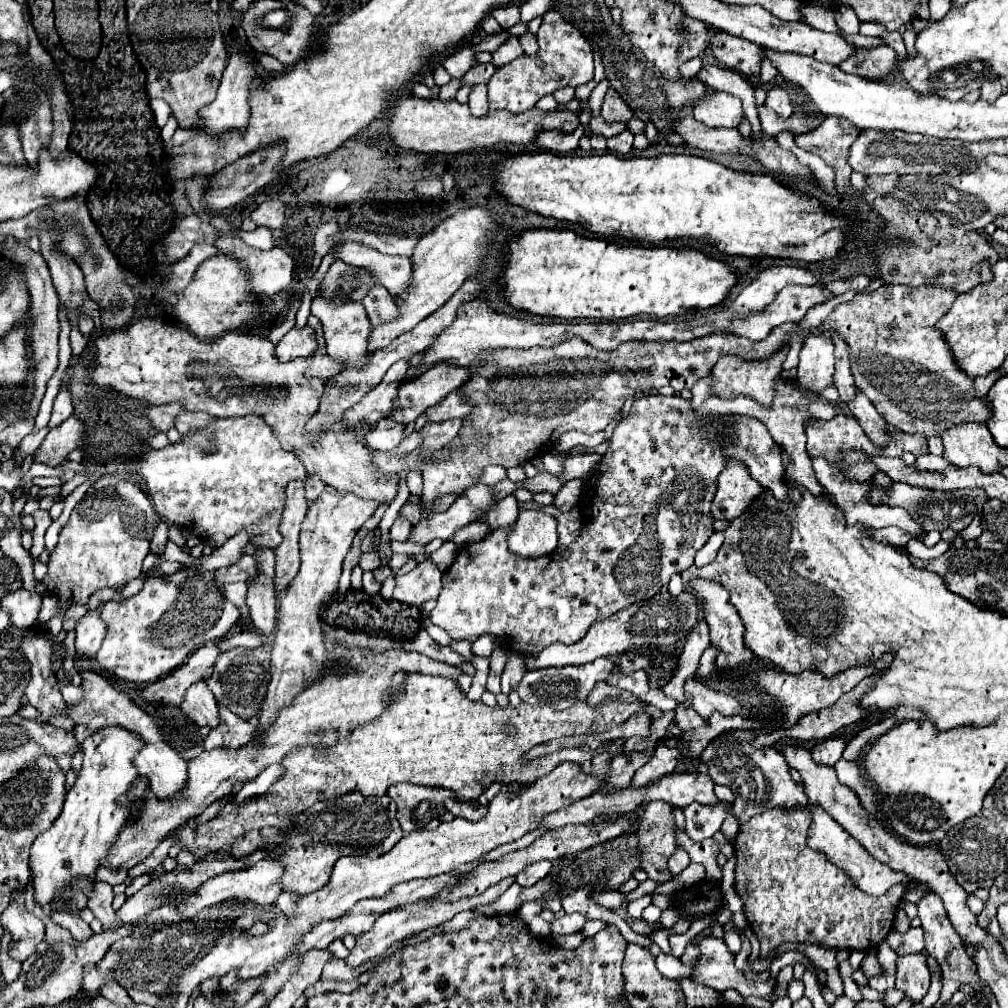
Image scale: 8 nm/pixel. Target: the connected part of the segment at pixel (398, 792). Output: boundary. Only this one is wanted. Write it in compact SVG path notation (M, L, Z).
M398 783L388 789L398 805L398 821L406 833L416 829L436 829L440 817L446 813L444 801L454 799L456 795L444 789L420 787L410 783Z

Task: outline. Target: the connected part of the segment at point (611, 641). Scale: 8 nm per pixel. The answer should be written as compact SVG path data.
M684 591L678 597L672 597L670 593L656 593L654 597L646 601L638 601L618 613L614 617L608 617L606 621L598 621L598 625L592 625L586 633L586 637L574 645L562 645L554 643L546 647L538 655L526 657L526 669L546 669L546 667L566 667L566 665L584 665L594 661L596 657L612 657L618 653L624 653L628 649L636 647L670 647L676 641L682 641L686 633L698 623L700 611L698 611L698 601L692 593Z

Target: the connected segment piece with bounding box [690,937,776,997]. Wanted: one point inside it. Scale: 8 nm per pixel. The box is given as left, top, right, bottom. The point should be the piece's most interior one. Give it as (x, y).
(715, 968)

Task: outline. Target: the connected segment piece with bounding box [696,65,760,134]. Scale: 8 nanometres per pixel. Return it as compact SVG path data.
M706 65L698 71L696 75L698 81L702 81L704 85L708 85L712 91L726 91L730 95L736 95L742 99L744 105L744 113L748 115L748 121L751 125L751 133L760 132L760 121L758 111L756 111L756 99L754 99L754 87L738 73L730 71L730 69L722 69L716 65Z

